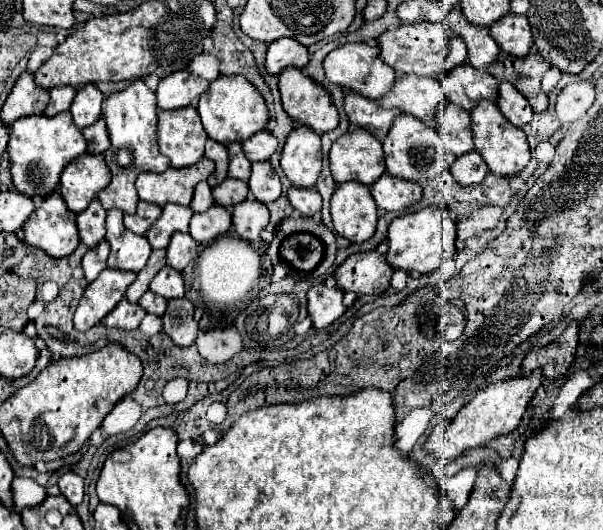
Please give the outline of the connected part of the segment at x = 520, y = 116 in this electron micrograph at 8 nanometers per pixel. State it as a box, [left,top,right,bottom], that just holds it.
[498,82,532,126]

